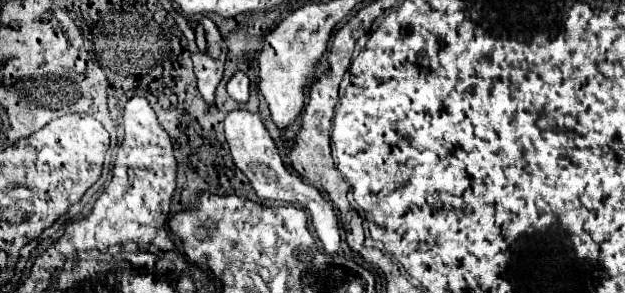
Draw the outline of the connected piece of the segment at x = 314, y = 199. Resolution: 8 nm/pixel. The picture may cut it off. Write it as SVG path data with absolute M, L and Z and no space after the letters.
M243 109L231 111L225 117L225 139L229 143L229 151L233 157L233 163L243 171L243 175L249 179L251 187L255 189L259 199L271 199L271 201L285 201L285 203L293 203L297 207L303 207L311 213L313 219L313 227L323 243L325 253L333 255L339 251L339 243L341 243L341 235L339 235L339 221L335 217L335 211L331 207L329 201L323 199L323 195L313 187L303 183L297 175L291 175L281 157L279 151L275 147L275 141L271 139L269 131L265 129L265 125L261 123L257 113L249 113Z

